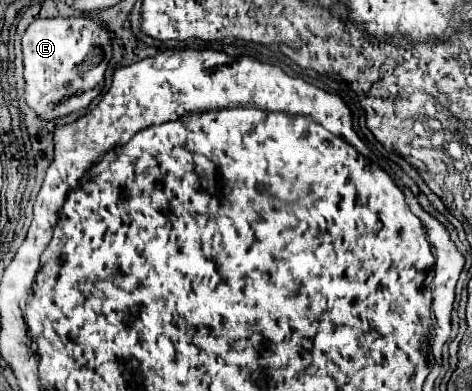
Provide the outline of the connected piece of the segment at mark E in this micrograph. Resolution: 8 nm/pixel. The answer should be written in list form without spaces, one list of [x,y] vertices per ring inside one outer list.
[[[79,16],[79,18],[43,18],[29,24],[23,34],[23,76],[25,76],[25,100],[45,120],[53,120],[71,112],[77,112],[101,92],[103,74],[111,60],[111,32],[99,18]]]

